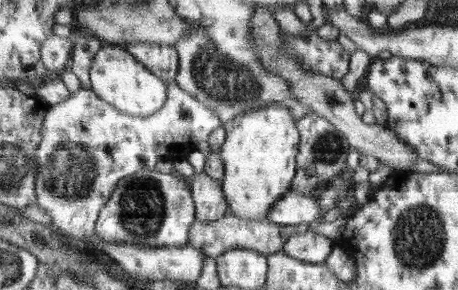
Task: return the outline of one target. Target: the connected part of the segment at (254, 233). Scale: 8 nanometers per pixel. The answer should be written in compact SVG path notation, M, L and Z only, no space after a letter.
M228 210L221 219L208 221L207 223L201 221L198 219L198 216L196 216L191 226L189 244L202 249L202 252L214 259L217 259L226 251L239 248L258 251L268 256L275 252L282 251L286 241L288 241L293 234L302 232L306 226L308 226L308 224L302 224L302 226L281 225L270 222L267 218L262 220L243 219Z

